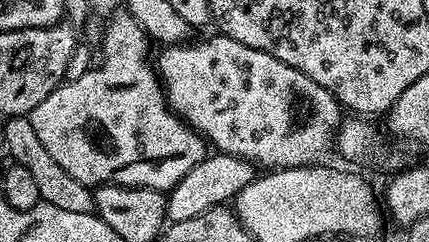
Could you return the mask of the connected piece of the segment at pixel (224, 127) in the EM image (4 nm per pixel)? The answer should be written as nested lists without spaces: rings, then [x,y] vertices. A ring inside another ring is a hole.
[[[213,33],[207,39],[195,38],[188,43],[175,43],[161,48],[156,55],[158,78],[166,93],[166,101],[171,111],[180,116],[192,130],[197,131],[215,152],[232,157],[247,159],[249,163],[262,169],[286,167],[309,167],[317,164],[318,151],[329,156],[336,139],[338,126],[344,118],[344,108],[338,98],[328,89],[316,85],[308,73],[296,73],[292,65],[276,61],[272,53],[240,45],[232,37]],[[286,93],[296,93],[296,97],[310,110],[306,120],[296,122],[296,129],[286,137]]]

